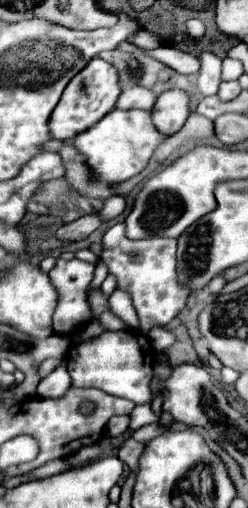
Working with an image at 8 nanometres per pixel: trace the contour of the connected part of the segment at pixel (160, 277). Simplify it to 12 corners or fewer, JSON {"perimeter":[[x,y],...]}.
{"perimeter":[[106,231],[100,257],[134,299],[140,331],[168,325],[190,287],[176,239]]}

